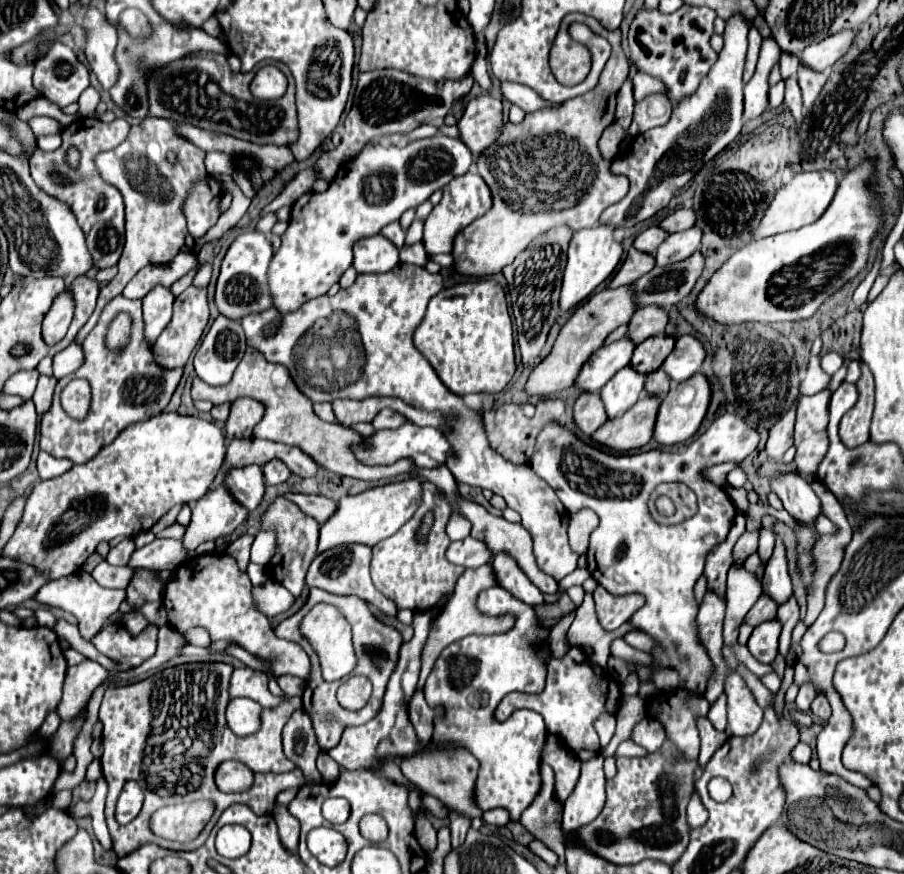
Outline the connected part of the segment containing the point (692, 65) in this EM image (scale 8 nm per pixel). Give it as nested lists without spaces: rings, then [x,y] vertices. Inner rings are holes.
[[[682,6],[672,14],[662,14],[658,8],[640,8],[630,24],[630,60],[638,66],[640,72],[650,72],[652,76],[660,76],[664,80],[666,96],[670,96],[672,104],[692,94],[718,58],[710,46],[710,38],[714,34],[714,18],[716,12],[706,6]]]

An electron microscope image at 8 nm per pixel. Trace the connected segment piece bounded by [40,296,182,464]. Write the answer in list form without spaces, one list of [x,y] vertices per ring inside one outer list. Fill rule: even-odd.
[[[116,296],[110,304],[106,304],[98,324],[86,336],[82,348],[84,348],[84,364],[74,374],[58,380],[52,408],[42,416],[40,422],[40,450],[52,454],[54,458],[68,458],[74,464],[84,464],[92,460],[130,424],[144,422],[160,414],[168,406],[182,378],[182,368],[166,370],[162,366],[156,366],[152,356],[152,346],[148,346],[148,342],[144,340],[144,320],[142,320],[140,300],[128,300],[124,296]],[[120,308],[124,308],[124,312],[132,312],[134,326],[132,326],[132,340],[126,352],[116,356],[110,354],[108,348],[104,348],[104,328],[108,326],[108,320],[112,320],[112,312],[120,312]],[[72,378],[84,378],[90,382],[92,388],[92,404],[84,420],[70,418],[60,404],[60,392]]]

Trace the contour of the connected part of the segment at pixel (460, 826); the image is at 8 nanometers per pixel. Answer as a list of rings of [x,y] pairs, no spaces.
[[[450,810],[450,832],[452,832],[452,846],[454,848],[458,848],[458,846],[464,844],[468,826],[470,826],[470,818],[466,818],[466,816]]]

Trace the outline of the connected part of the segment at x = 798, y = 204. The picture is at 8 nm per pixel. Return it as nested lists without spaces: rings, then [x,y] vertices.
[[[828,170],[796,174],[788,184],[780,186],[776,190],[772,202],[764,210],[764,216],[758,224],[758,228],[754,228],[754,238],[774,236],[774,234],[780,234],[780,232],[798,230],[800,226],[812,224],[814,220],[818,220],[824,214],[824,208],[828,208],[832,196],[836,192],[836,186],[838,186],[838,178],[836,178],[834,172],[828,172]]]

